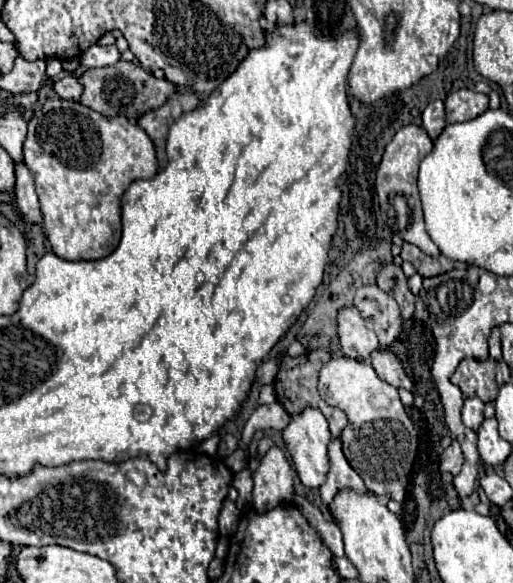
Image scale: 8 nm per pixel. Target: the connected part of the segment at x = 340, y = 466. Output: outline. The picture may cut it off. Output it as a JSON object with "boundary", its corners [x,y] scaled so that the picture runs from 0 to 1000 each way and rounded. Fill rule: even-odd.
{"boundary":[[[645,755],[645,762],[641,762],[641,786],[645,786],[645,810],[637,816],[637,827],[622,837],[626,861],[637,871],[649,861],[649,851],[657,851],[657,844],[673,844],[673,840],[700,844],[700,847],[719,844],[712,837],[704,816],[673,789],[673,782],[665,775],[665,758],[661,755]]]}

